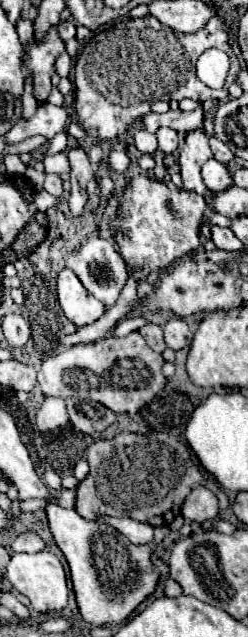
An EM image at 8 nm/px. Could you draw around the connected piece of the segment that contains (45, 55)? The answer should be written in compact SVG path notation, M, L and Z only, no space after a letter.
M55 27L47 33L45 41L31 43L29 67L33 69L33 95L39 103L47 101L47 95L51 91L51 75L55 73L53 63L57 55L63 51L65 51L65 43L57 35Z

